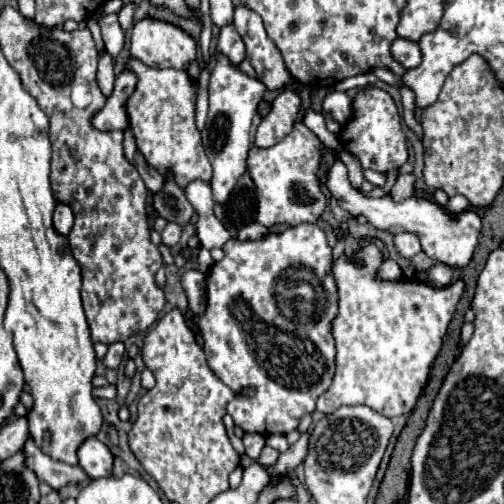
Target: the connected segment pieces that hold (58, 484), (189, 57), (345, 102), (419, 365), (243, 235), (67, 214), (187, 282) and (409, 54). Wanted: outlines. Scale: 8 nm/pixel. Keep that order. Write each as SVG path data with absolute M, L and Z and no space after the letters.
M30 436L24 442L22 450L24 450L24 464L38 476L40 482L46 482L56 490L64 488L70 482L82 482L86 478L84 470L80 470L80 466L68 466L64 462L52 460L48 454L44 454Z
M142 18L132 28L130 54L142 60L144 64L156 68L188 68L188 64L196 58L196 40L188 32L170 22L158 18Z
M330 92L324 100L324 114L330 114L336 122L344 124L350 118L352 100L346 92Z
M368 236L360 240L360 248L350 258L342 254L332 262L330 272L338 286L338 314L330 324L336 342L336 374L332 386L316 402L316 410L322 414L332 414L332 410L344 404L366 404L388 418L410 412L428 380L434 358L442 348L442 338L464 292L464 282L454 280L452 284L438 290L426 282L382 280L378 276L382 262L384 258L380 248L374 244L374 238Z
M252 222L241 228L241 231L238 232L236 239L240 241L245 241L248 239L257 240L264 237L265 234L268 235L269 233L270 233L269 228L266 227L266 232L265 232L265 226L257 222Z
M58 202L56 210L54 210L54 228L56 228L56 232L62 234L62 236L68 236L70 228L72 228L72 222L74 222L74 214L72 214L70 206L64 204L64 202Z
M184 272L182 288L188 296L188 306L196 316L206 310L206 276L202 272Z
M396 38L392 42L390 52L406 70L416 68L420 64L420 60L422 60L422 52L420 52L418 42L412 42L412 40L406 40L406 38Z

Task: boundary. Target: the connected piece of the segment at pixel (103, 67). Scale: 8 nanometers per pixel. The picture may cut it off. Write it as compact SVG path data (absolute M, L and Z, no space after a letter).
M102 50L98 56L98 84L104 96L108 96L112 92L114 86L114 64L112 64L112 56L108 50Z

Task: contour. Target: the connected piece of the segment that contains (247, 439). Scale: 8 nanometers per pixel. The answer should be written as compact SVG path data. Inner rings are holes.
M244 434L242 440L244 440L244 446L246 446L246 454L256 460L260 456L262 448L264 448L264 436L260 436L260 434Z

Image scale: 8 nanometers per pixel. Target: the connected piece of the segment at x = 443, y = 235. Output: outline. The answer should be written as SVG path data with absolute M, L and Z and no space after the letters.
M336 160L334 166L328 170L326 188L330 190L332 198L336 198L340 208L344 208L352 216L364 214L366 220L372 226L376 226L378 230L388 230L390 234L398 234L404 230L416 232L420 236L422 250L436 262L448 264L452 268L462 268L472 260L478 244L482 222L479 215L471 209L464 210L460 214L452 214L446 208L442 208L440 204L436 204L432 200L424 200L424 198L408 198L404 202L392 202L390 196L386 196L386 198L364 196L360 190L356 190L350 184L348 170L340 160Z

